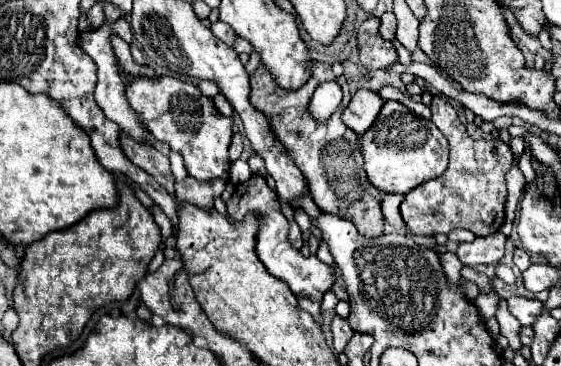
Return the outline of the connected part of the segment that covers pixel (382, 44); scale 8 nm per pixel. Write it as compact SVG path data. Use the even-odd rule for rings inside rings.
M369 16L357 30L357 48L359 48L359 64L363 64L367 70L387 68L393 62L397 62L397 50L393 44L379 34L381 20L377 16ZM371 34L375 36L375 42L371 46Z

